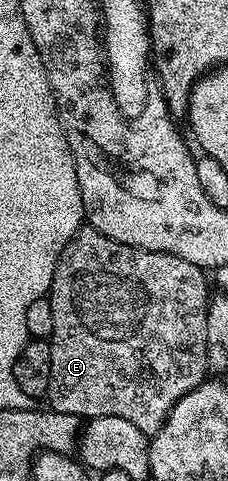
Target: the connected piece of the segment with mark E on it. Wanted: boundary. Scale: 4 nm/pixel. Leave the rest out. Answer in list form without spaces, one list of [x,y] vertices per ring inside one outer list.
[[[82,226],[67,242],[49,287],[55,326],[47,337],[51,350],[48,407],[78,418],[127,418],[141,432],[159,431],[175,402],[195,390],[207,376],[207,306],[211,284],[209,288],[205,276],[199,266],[183,258],[132,248],[99,234],[99,230]]]

